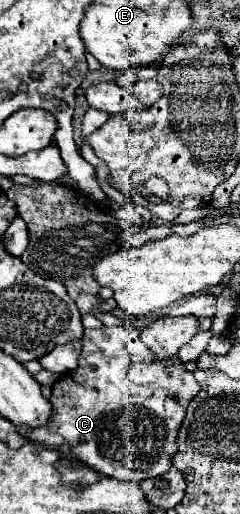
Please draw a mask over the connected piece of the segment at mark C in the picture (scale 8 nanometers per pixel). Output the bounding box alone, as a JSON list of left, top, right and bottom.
[18,327,200,483]

